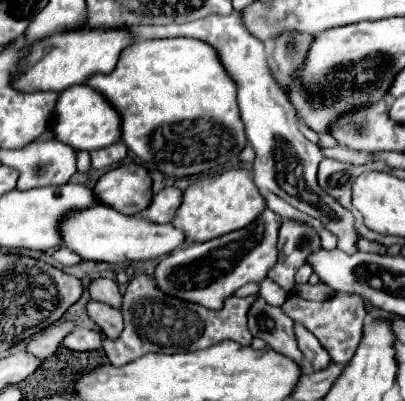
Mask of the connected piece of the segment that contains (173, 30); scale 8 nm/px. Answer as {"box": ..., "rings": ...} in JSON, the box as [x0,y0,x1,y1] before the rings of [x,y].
{"box":[98,16,358,254],"rings":[[[208,16],[204,20],[194,20],[188,24],[166,24],[166,26],[114,26],[114,28],[98,28],[98,30],[124,30],[134,40],[144,38],[174,38],[174,36],[188,36],[202,40],[216,48],[216,54],[226,68],[228,76],[236,82],[238,88],[238,108],[240,118],[244,122],[244,134],[248,144],[254,148],[256,158],[252,164],[252,178],[258,190],[270,190],[282,200],[286,200],[296,210],[318,218],[330,234],[338,238],[338,248],[346,254],[358,252],[358,230],[354,228],[354,216],[342,208],[336,200],[332,200],[316,180],[316,170],[320,160],[324,158],[320,148],[306,140],[306,136],[300,132],[296,116],[292,112],[292,104],[288,104],[288,98],[284,90],[278,84],[278,78],[274,74],[270,56],[260,40],[250,36],[240,24],[240,16]]]}

